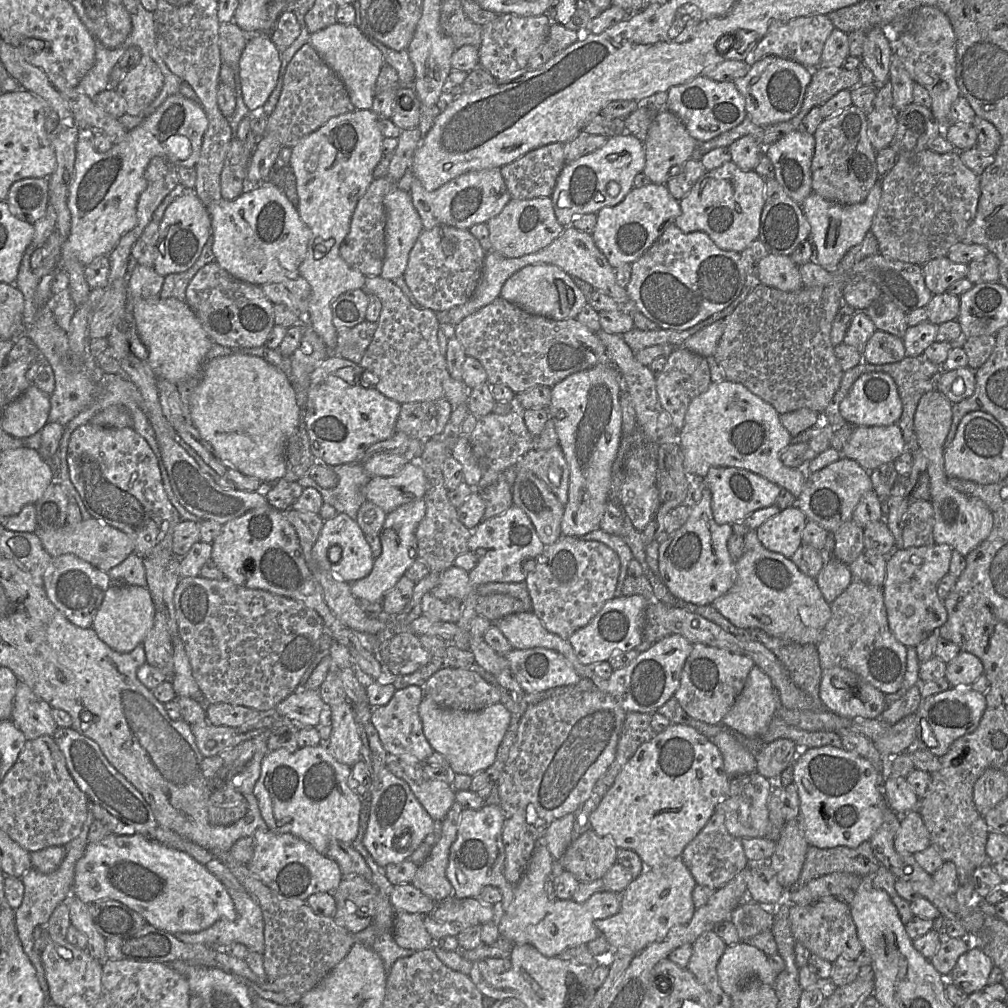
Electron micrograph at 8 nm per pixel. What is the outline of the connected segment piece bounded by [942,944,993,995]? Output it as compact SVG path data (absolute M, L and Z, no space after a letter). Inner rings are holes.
M971 944L970 948L965 953L959 956L951 973L949 975L942 975L942 976L947 976L948 977L947 982L953 983L954 985L956 985L958 988L960 988L969 995L976 991L982 991L984 987L988 985L988 977L992 967L993 967L993 962L990 959L990 957L987 956L981 948Z

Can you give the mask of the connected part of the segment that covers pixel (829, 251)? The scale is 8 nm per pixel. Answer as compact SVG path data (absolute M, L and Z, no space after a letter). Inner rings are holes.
M880 181L870 190L866 199L859 204L843 205L829 201L812 192L801 204L802 211L810 225L810 237L815 250L815 262L830 272L837 269L845 253L859 244L870 231L873 216L878 208L882 188Z

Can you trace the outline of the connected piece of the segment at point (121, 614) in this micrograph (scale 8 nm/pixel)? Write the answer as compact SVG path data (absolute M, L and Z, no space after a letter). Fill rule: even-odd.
M112 583L104 595L92 627L110 648L120 653L127 653L143 643L153 626L155 612L156 608L147 587Z

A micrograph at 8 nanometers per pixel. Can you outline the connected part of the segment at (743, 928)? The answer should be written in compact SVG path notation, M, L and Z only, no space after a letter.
M748 900L739 904L728 920L736 927L740 941L749 941L763 931L772 930L773 911L765 911L758 903Z

